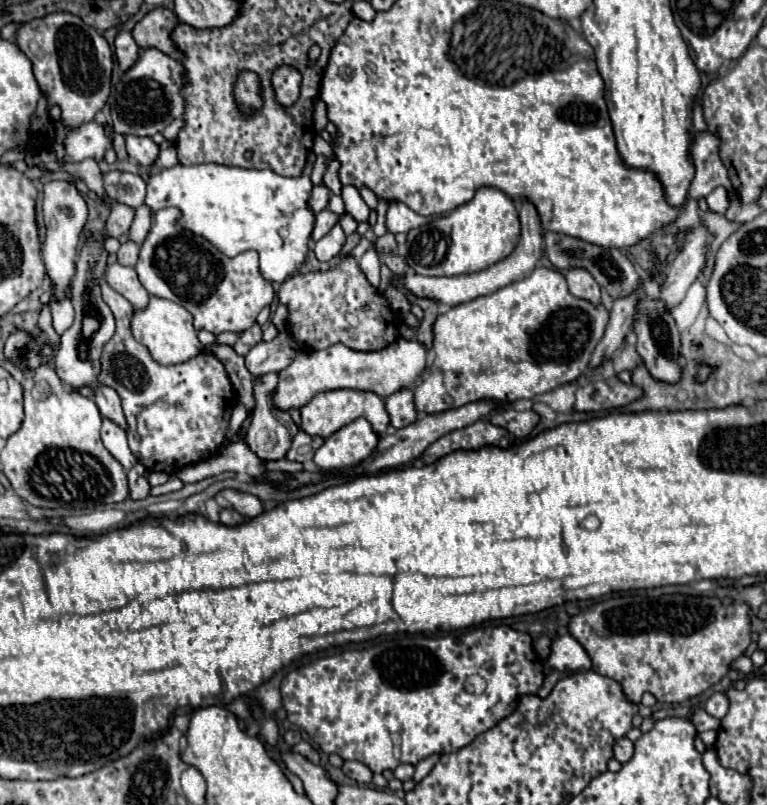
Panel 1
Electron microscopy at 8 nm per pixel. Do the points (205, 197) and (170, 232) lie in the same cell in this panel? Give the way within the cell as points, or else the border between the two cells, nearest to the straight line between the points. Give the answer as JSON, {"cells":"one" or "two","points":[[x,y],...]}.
{"cells":"two","points":[[153,216],[156,216],[160,209],[176,208],[180,212],[180,216],[176,219],[176,225],[204,238]]}

